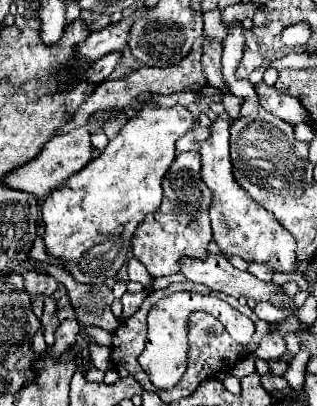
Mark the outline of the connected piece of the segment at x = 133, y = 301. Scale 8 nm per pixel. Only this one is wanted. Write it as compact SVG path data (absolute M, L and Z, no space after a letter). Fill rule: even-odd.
M126 292L124 296L122 296L122 304L124 304L124 312L122 312L122 320L126 320L128 316L132 316L138 308L140 308L140 304L144 302L144 292L138 292L138 294L130 294L130 292Z

